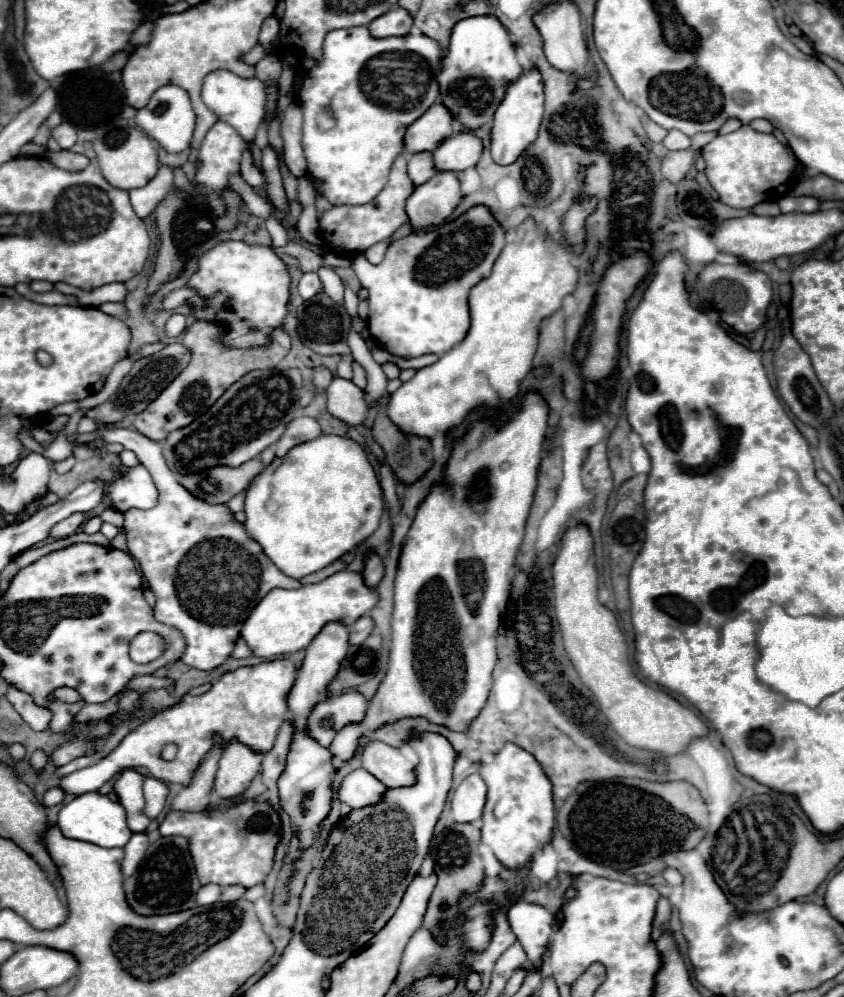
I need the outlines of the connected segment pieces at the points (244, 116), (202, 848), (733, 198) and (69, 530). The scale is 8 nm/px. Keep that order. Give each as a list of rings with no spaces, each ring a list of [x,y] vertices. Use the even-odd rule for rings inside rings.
[[[215,70],[205,76],[201,88],[201,100],[205,106],[219,116],[219,120],[231,124],[247,142],[253,140],[259,122],[265,116],[265,84],[257,78],[239,78],[233,72]]]
[[[241,802],[229,808],[213,808],[199,814],[183,814],[169,810],[159,826],[161,836],[185,836],[189,838],[189,850],[195,862],[195,870],[201,884],[231,886],[239,884],[245,888],[257,886],[271,872],[275,846],[279,842],[279,814],[265,802]]]
[[[741,126],[737,132],[717,136],[701,150],[701,156],[707,162],[705,174],[709,184],[719,194],[719,200],[733,208],[753,208],[759,202],[783,196],[789,180],[801,166],[773,134],[757,132],[751,126]]]
[[[77,512],[77,514],[73,514],[73,516],[69,516],[69,518],[61,520],[61,522],[57,522],[57,524],[51,528],[49,536],[51,536],[51,538],[67,538],[67,536],[75,534],[77,528],[79,528],[85,520],[87,520],[87,514]]]

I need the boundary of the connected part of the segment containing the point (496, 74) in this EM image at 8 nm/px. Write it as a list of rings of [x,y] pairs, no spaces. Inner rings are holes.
[[[473,16],[461,20],[453,28],[449,48],[441,58],[437,74],[441,104],[449,110],[453,120],[463,124],[467,130],[477,130],[493,120],[493,112],[505,98],[509,84],[513,84],[521,74],[523,70],[517,62],[509,34],[495,16]]]

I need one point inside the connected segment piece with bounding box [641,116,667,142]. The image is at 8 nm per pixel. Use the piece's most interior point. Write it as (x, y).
(655, 133)

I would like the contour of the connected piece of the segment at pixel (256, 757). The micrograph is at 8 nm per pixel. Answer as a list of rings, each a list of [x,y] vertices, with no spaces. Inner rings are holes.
[[[231,742],[219,760],[219,770],[215,778],[215,792],[223,800],[239,798],[259,774],[263,754],[249,750],[239,742]]]

